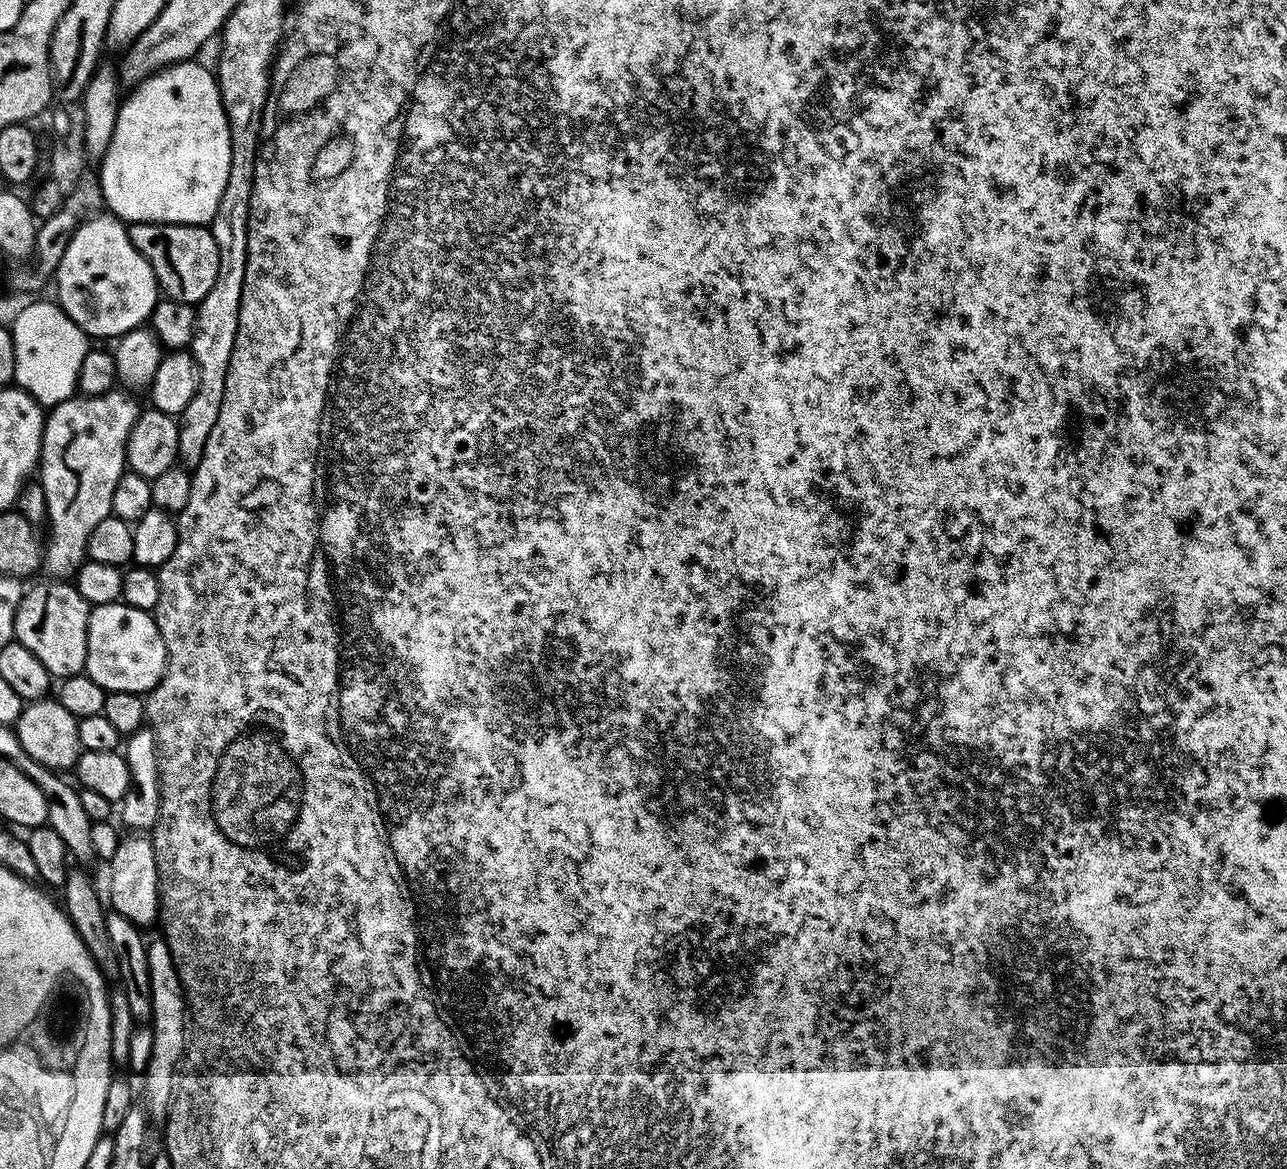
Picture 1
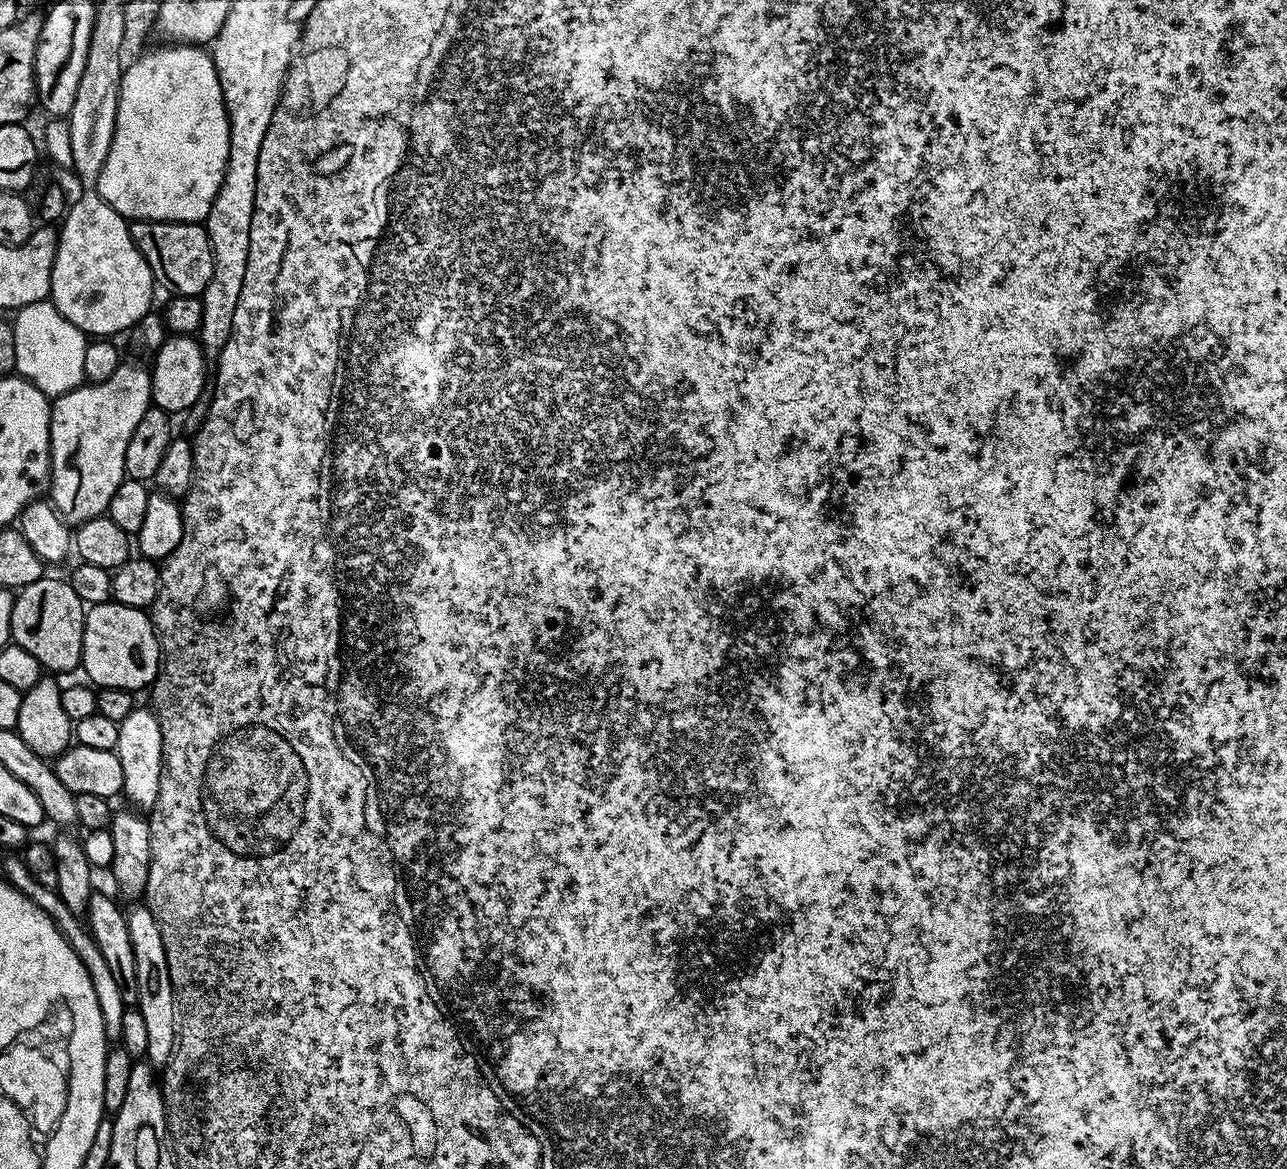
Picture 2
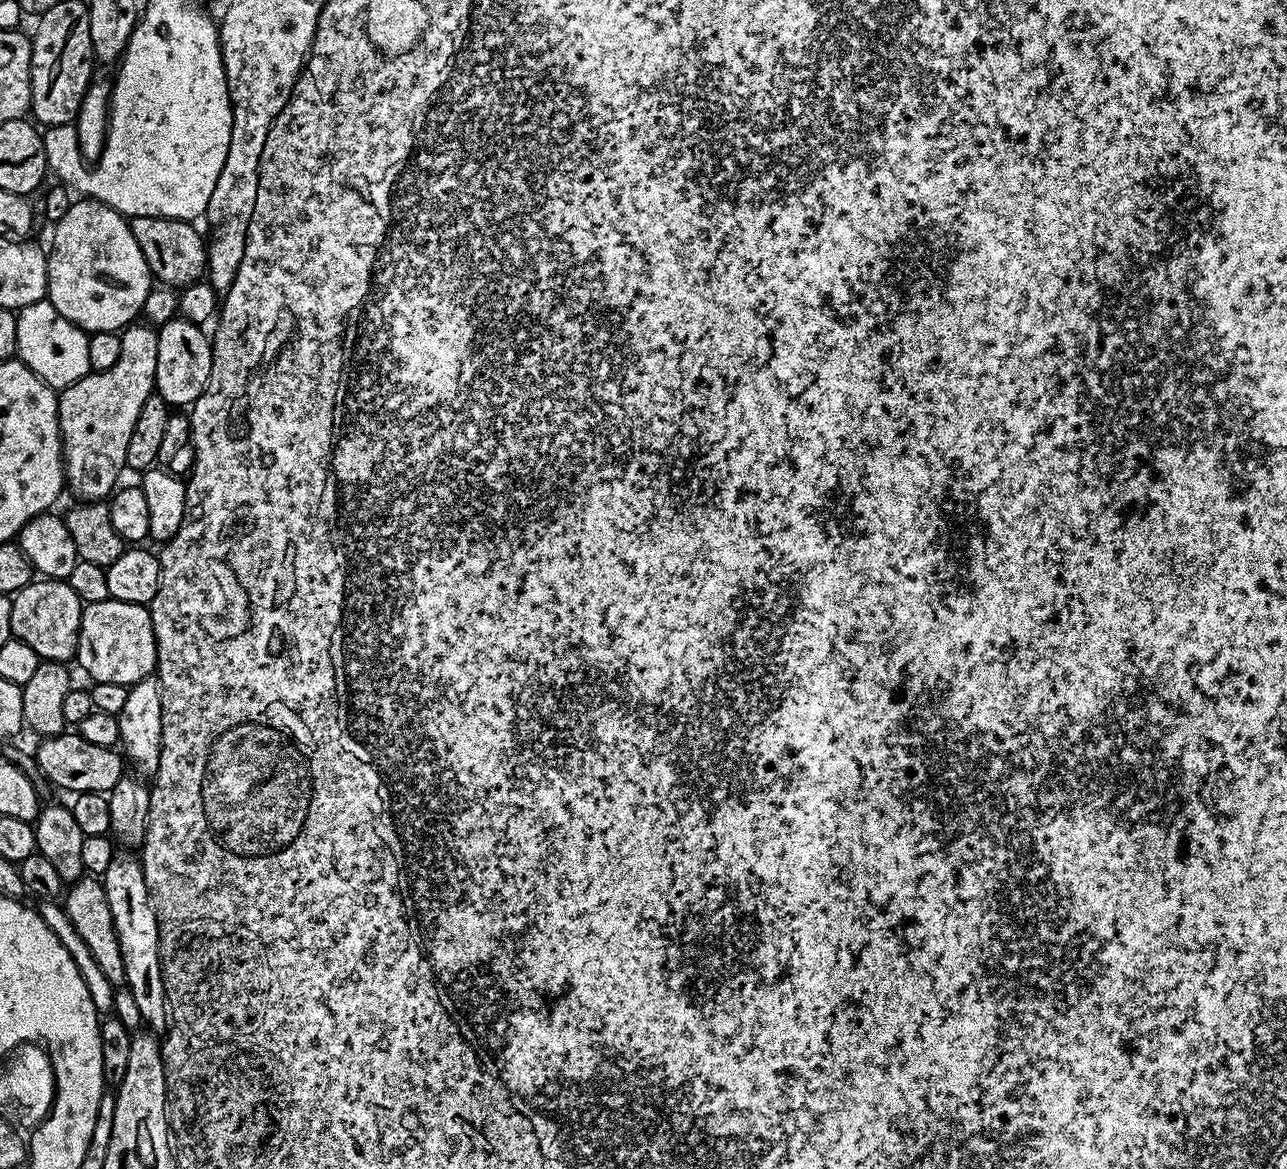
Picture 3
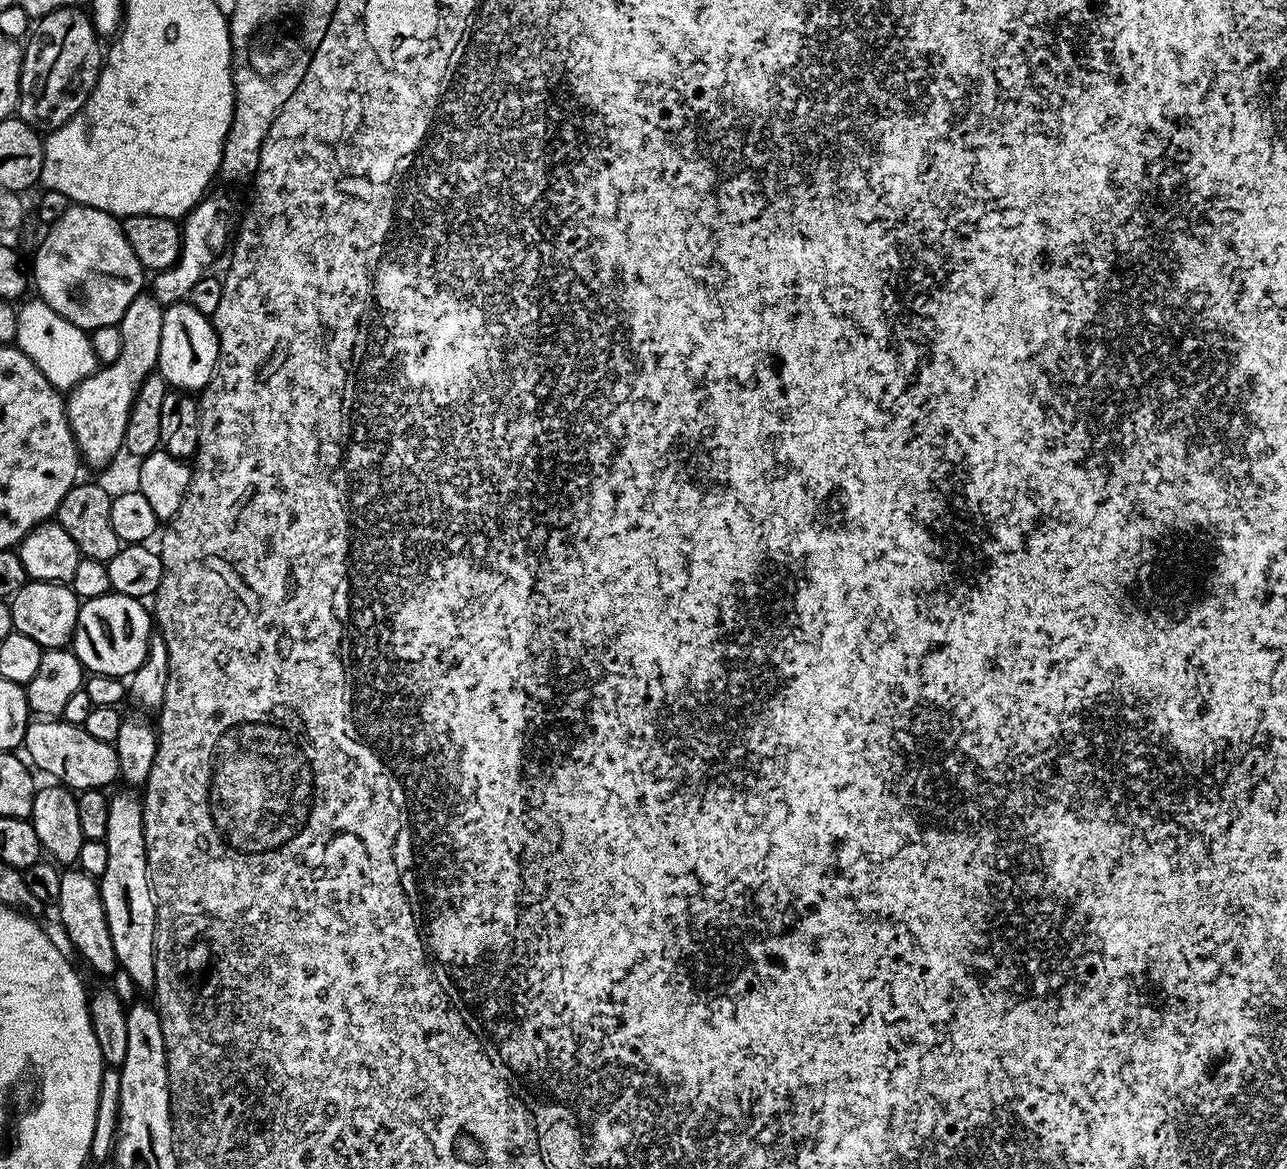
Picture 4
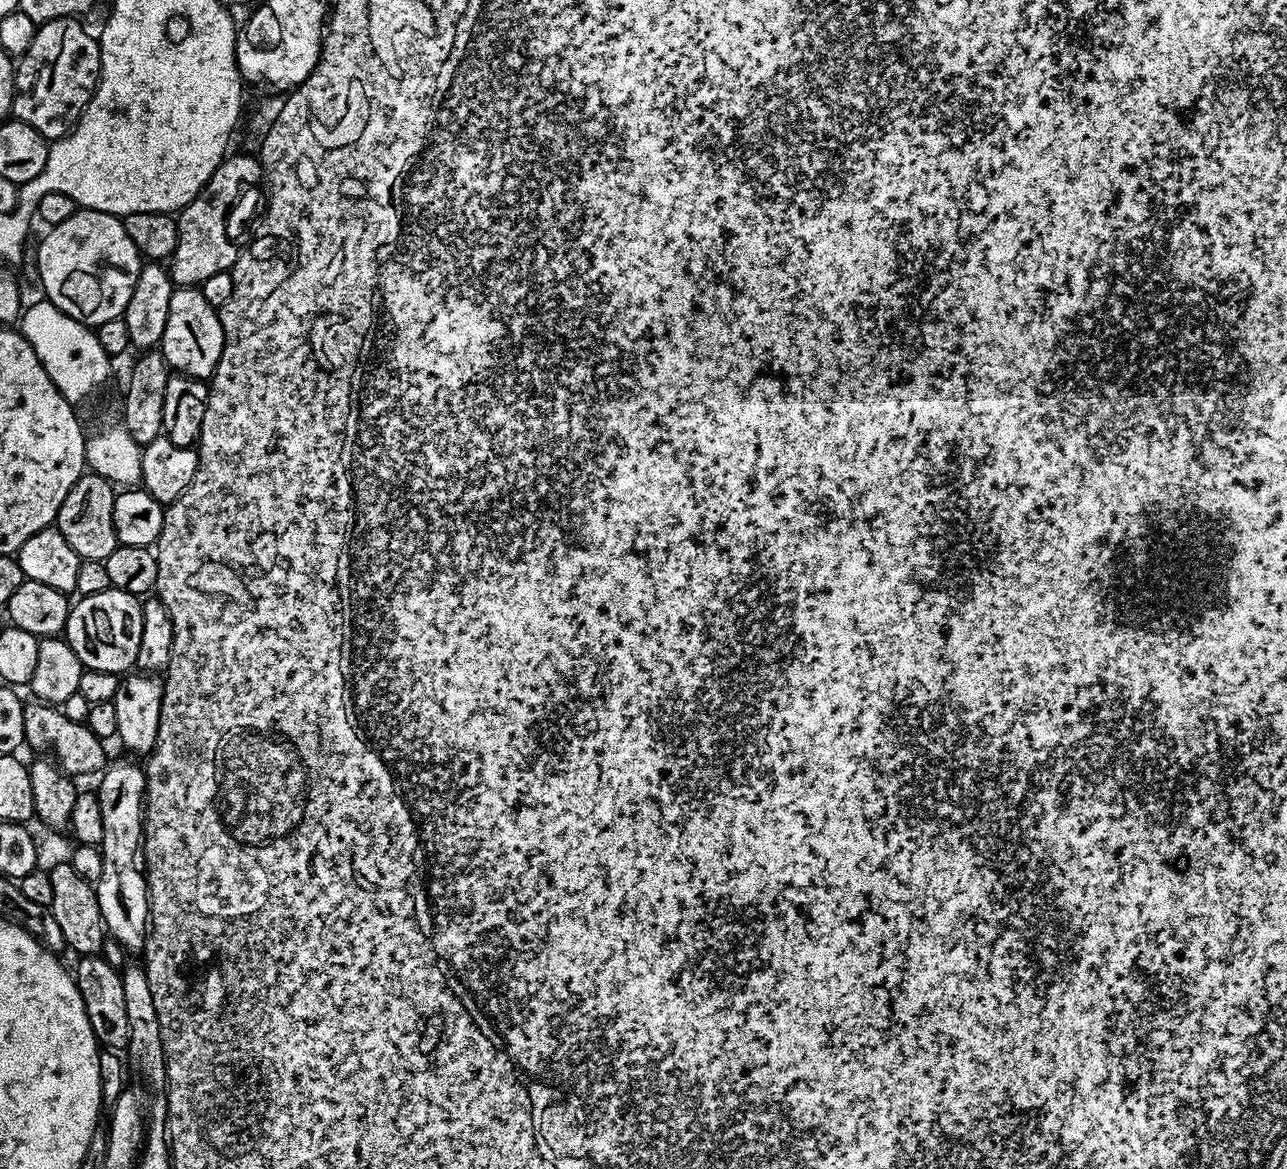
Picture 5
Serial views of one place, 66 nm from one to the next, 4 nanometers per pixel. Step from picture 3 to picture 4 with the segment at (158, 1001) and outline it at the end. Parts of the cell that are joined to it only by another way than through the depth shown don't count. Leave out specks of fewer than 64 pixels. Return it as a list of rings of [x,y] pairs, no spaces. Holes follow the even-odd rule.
[[[124,791],[116,797],[113,795],[108,802],[106,834],[103,838],[107,853],[106,870],[98,877],[98,883],[117,965],[142,991],[151,993],[158,984],[154,978],[156,897],[152,895],[152,883],[148,880],[144,806],[135,791]]]

